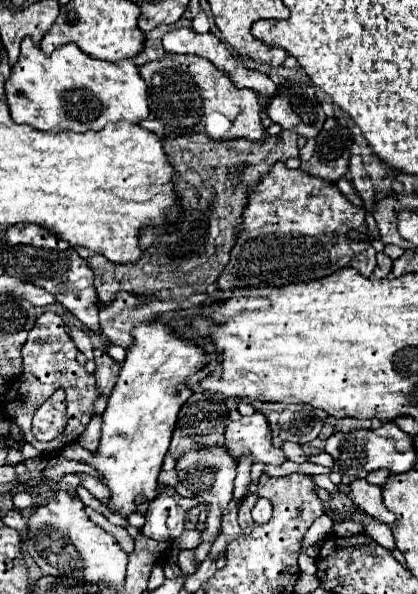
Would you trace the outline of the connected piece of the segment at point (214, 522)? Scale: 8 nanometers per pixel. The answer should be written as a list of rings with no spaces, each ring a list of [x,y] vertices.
[[[220,445],[204,447],[204,449],[192,449],[186,451],[178,461],[176,461],[176,473],[180,483],[184,483],[186,489],[190,491],[202,491],[202,501],[208,503],[208,519],[206,519],[206,531],[202,533],[202,541],[214,541],[220,535],[222,529],[222,509],[230,503],[232,499],[232,489],[234,489],[234,479],[236,479],[236,459],[230,455],[230,451]]]

